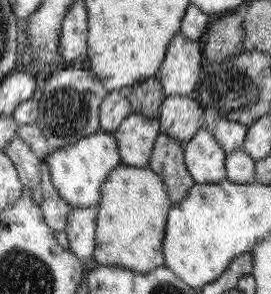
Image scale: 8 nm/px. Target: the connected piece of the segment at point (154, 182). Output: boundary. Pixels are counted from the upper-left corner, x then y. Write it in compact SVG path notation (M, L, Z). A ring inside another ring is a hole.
M122 163L116 166L106 178L106 181L102 184L101 187L101 198L99 204L97 205L97 218L96 218L96 249L94 249L93 258L98 265L117 265L118 267L124 267L130 271L134 271L140 274L147 274L149 271L152 271L154 268L159 268L164 266L164 254L162 253L162 244L163 237L165 234L165 225L167 220L168 210L172 207L169 195L167 194L165 185L162 183L158 173L154 173L150 167L130 167Z

